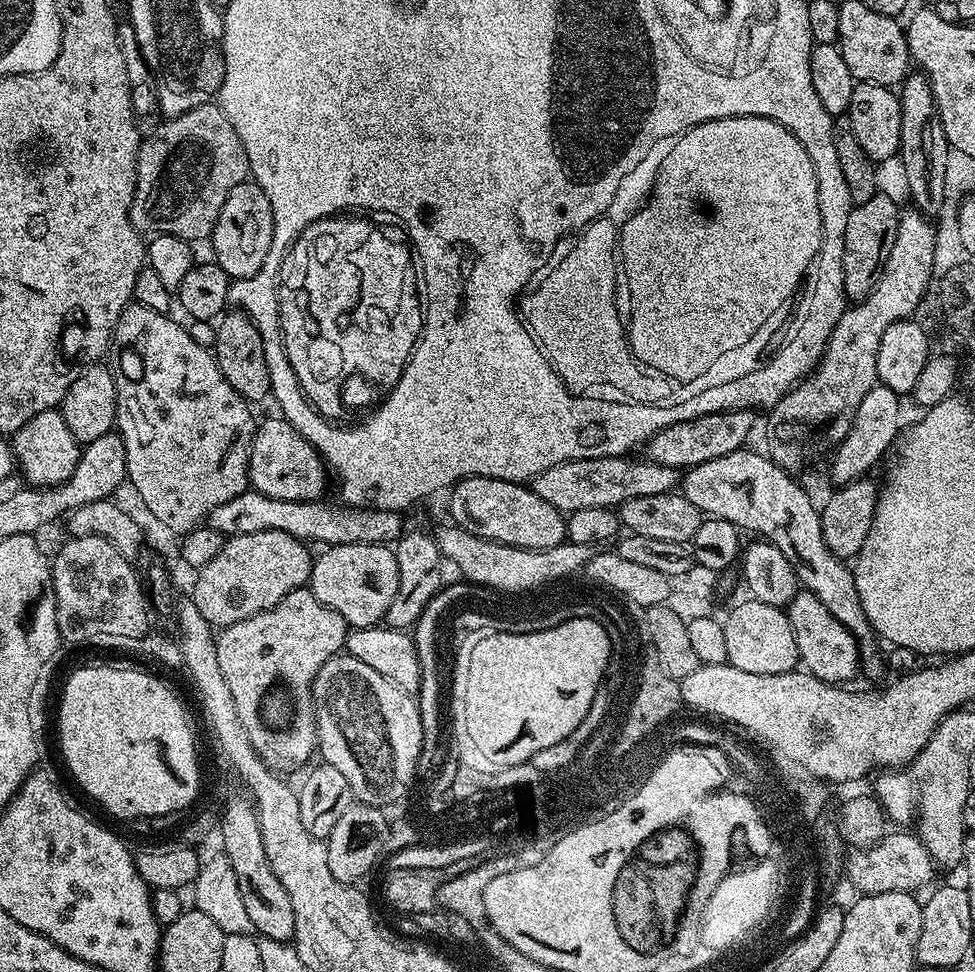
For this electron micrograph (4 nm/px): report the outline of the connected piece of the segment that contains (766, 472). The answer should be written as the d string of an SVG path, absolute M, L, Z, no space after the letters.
M745 446L734 454L726 454L726 458L714 458L687 469L679 481L679 491L686 502L694 502L705 517L730 522L745 533L756 532L752 534L759 534L768 543L778 546L778 550L786 554L790 566L794 566L794 574L801 585L815 594L818 602L822 602L822 606L826 606L826 610L830 610L830 614L834 614L834 618L838 618L838 622L854 634L856 643L860 645L863 675L883 673L886 664L882 659L882 648L880 652L881 645L862 610L852 568L826 546L818 504L808 497L807 490L796 481L795 475L779 468L763 451L751 452L750 449Z

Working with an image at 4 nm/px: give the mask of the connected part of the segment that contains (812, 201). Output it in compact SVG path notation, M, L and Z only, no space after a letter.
M731 116L695 124L675 139L663 140L657 144L648 158L650 164L652 162L653 170L656 171L656 181L652 184L652 197L632 217L627 217L623 221L624 256L628 268L627 283L633 303L632 341L636 352L639 353L637 360L645 368L669 376L673 384L683 391L684 388L688 391L685 393L689 397L698 398L704 390L704 368L706 368L708 390L713 386L734 382L734 378L742 378L742 374L750 374L750 370L761 367L766 353L773 347L772 339L775 338L776 331L783 326L787 316L789 319L790 309L797 299L796 287L799 286L800 279L804 275L805 277L809 275L816 257L820 254L822 214L818 206L818 182L814 174L814 162L810 162L810 154L806 154L806 146L802 146L802 142L798 142L798 138L790 130L786 130L786 126L761 116Z

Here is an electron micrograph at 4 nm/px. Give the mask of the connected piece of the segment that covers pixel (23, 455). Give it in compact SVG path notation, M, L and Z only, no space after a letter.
M59 407L34 414L26 426L11 433L10 443L15 467L28 479L25 481L29 485L37 488L66 484L70 474L74 474L74 466L78 466L82 451L74 434L70 434L70 426L66 426L66 418L62 418Z

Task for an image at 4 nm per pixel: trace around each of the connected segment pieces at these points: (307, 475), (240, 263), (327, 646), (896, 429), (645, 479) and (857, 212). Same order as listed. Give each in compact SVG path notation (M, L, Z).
M273 414L269 420L261 419L256 426L256 433L250 446L248 459L248 482L253 492L261 492L270 498L278 498L286 502L299 500L318 500L328 488L330 469L318 454L290 422Z
M245 182L234 186L230 194L226 194L226 202L222 202L222 210L218 214L218 222L210 237L214 263L232 280L245 280L258 270L262 270L262 262L266 262L266 254L270 254L270 242L274 234L274 214L270 206L270 198L254 182Z
M308 586L286 594L286 598L269 612L259 612L228 628L219 629L216 638L218 666L222 666L226 686L230 686L230 695L234 697L234 706L246 730L246 738L250 738L250 746L254 746L262 762L266 762L273 772L284 774L287 768L300 768L311 758L312 752L314 756L317 751L318 712L312 699L312 684L324 663L332 656L341 655L349 631L342 614L330 606L322 606Z
M879 382L872 387L870 394L866 394L866 398L862 398L858 414L854 414L852 429L848 431L841 444L835 445L831 453L833 485L843 486L865 477L884 455L889 455L902 431L900 404L902 398Z
M627 455L603 456L602 458L582 458L570 462L558 462L550 470L542 470L530 482L538 498L550 502L562 513L591 510L594 508L619 509L622 502L630 498L647 498L654 494L666 494L678 484L677 469L662 466L647 458L628 460Z
M878 194L866 202L853 206L850 210L850 218L846 218L842 258L844 292L848 295L849 301L862 301L868 297L870 290L874 290L882 274L882 266L886 266L890 258L890 250L894 250L894 238L898 238L901 211L901 205L896 205L884 194Z

